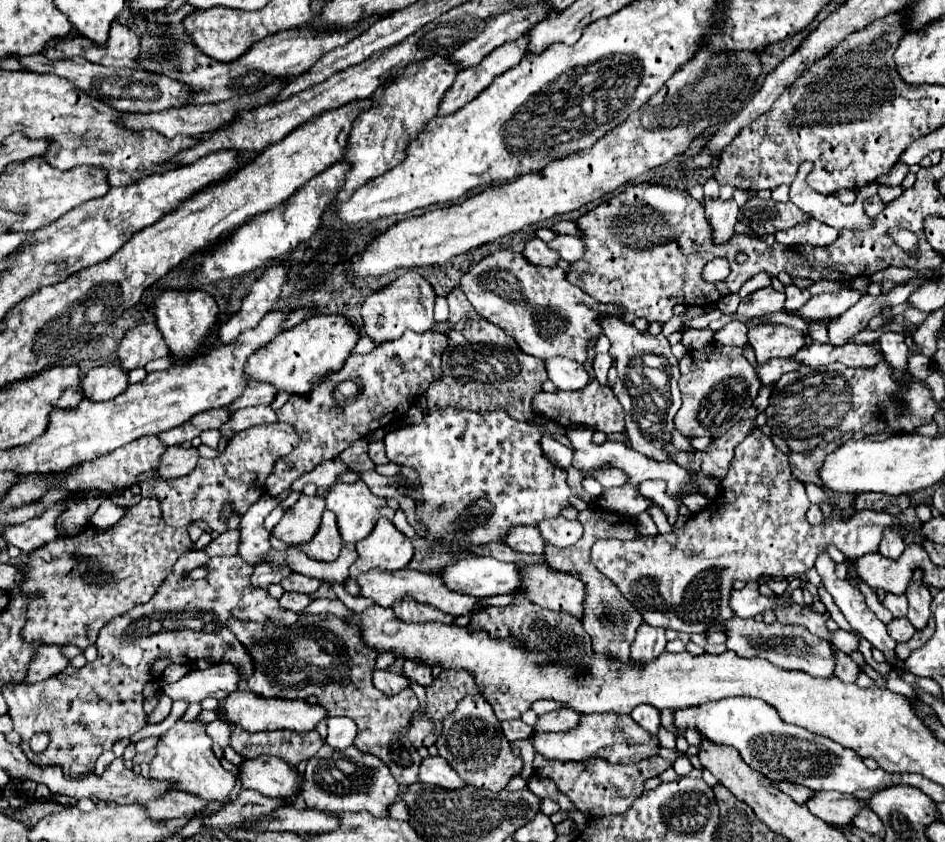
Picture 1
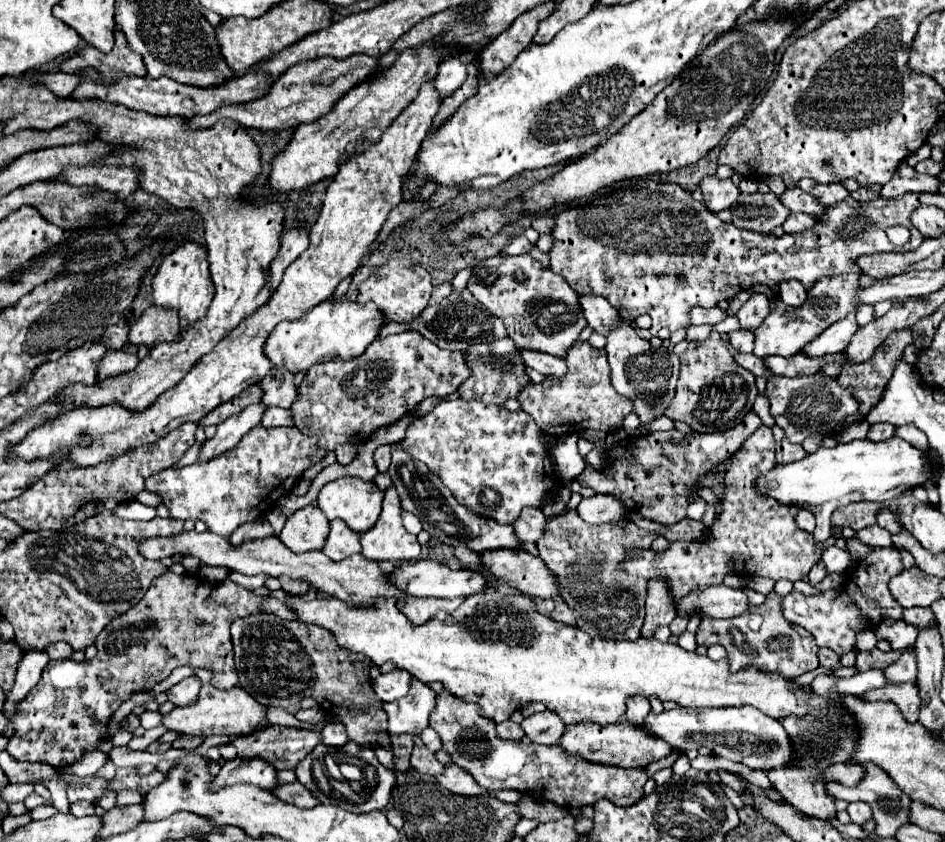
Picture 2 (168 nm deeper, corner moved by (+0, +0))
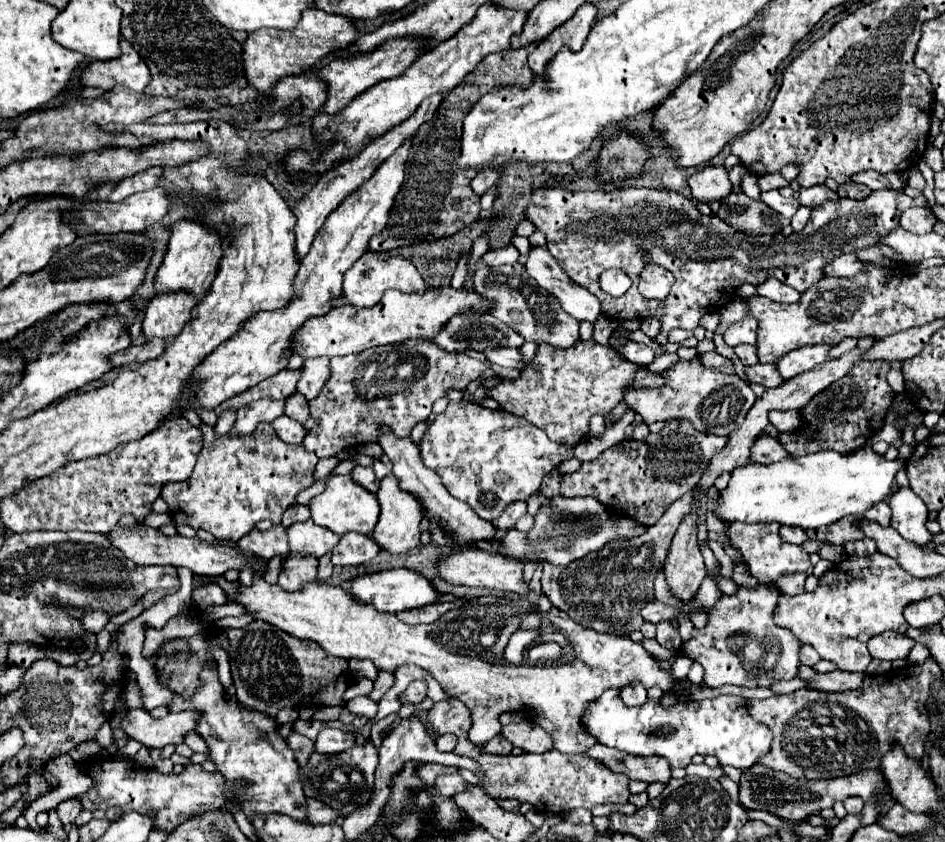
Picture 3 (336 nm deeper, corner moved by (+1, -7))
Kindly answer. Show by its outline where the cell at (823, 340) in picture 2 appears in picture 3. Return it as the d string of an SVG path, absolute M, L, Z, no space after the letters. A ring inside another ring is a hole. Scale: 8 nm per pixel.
M820 344L812 348L798 348L796 352L788 352L784 358L780 358L776 370L784 380L790 380L796 374L812 370L816 364L822 364L828 358L828 352L830 348L820 348Z

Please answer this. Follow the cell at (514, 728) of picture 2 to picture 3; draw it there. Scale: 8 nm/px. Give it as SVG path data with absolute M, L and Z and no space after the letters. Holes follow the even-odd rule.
M494 736L490 742L486 742L484 744L484 748L482 748L484 752L482 754L510 754L512 752L512 746L508 744L508 740L504 740L502 736Z

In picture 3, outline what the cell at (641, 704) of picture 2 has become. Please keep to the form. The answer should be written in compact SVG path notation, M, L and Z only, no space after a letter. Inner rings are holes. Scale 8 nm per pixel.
M632 680L628 686L622 690L622 700L628 706L640 706L646 700L646 688L640 684L640 680Z

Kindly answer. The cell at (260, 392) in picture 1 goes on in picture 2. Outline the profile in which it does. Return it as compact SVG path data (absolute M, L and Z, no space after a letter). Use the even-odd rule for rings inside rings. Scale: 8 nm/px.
M271 369L261 381L259 381L261 389L263 389L263 397L261 403L263 405L275 405L275 407L283 407L289 409L291 403L297 397L297 389L293 385L293 377L289 377L289 373L277 373L275 369Z

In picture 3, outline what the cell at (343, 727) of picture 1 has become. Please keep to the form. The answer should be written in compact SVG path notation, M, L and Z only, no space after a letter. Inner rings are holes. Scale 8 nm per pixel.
M324 728L324 730L320 730L314 744L316 744L316 752L320 752L320 754L338 754L338 752L352 748L356 744L356 738L348 730Z

